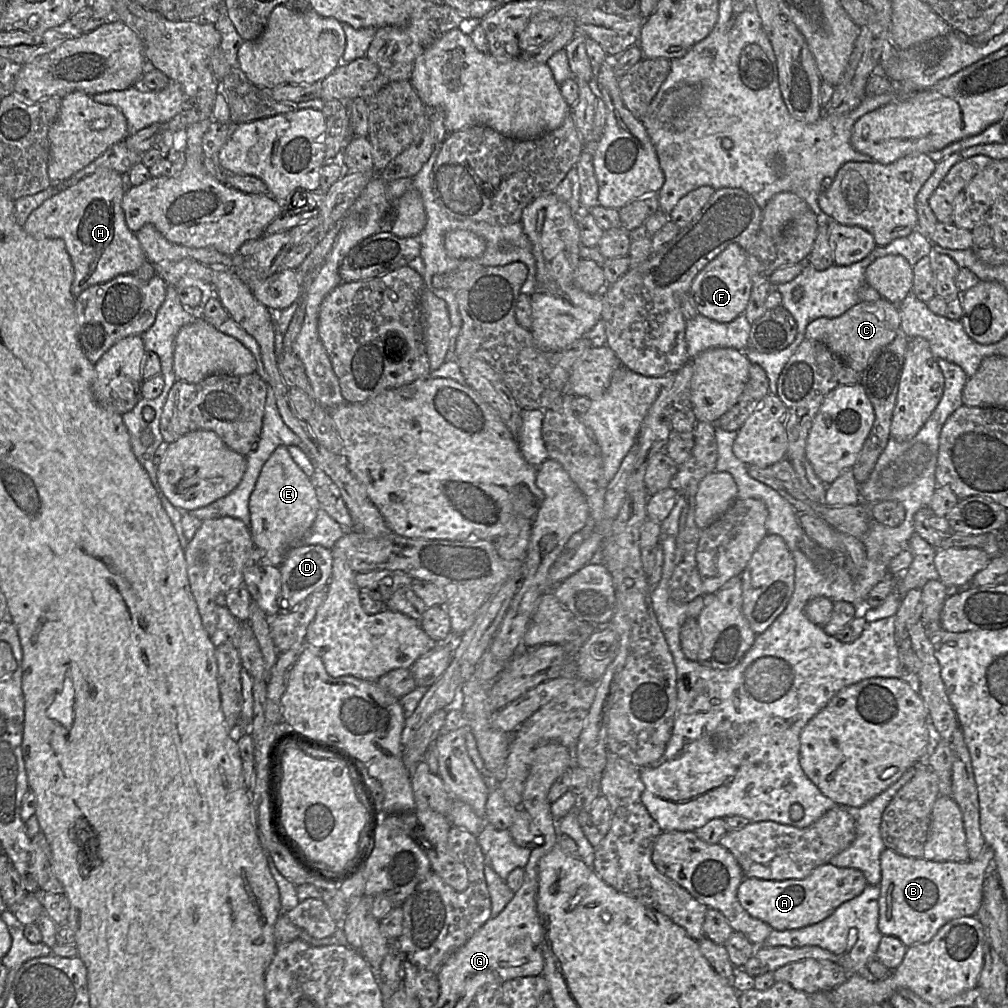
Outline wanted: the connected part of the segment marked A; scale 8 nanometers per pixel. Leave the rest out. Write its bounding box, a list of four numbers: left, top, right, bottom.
[737,863,867,931]

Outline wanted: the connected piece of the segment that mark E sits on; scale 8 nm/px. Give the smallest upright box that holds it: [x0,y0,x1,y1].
[249,447,320,567]

